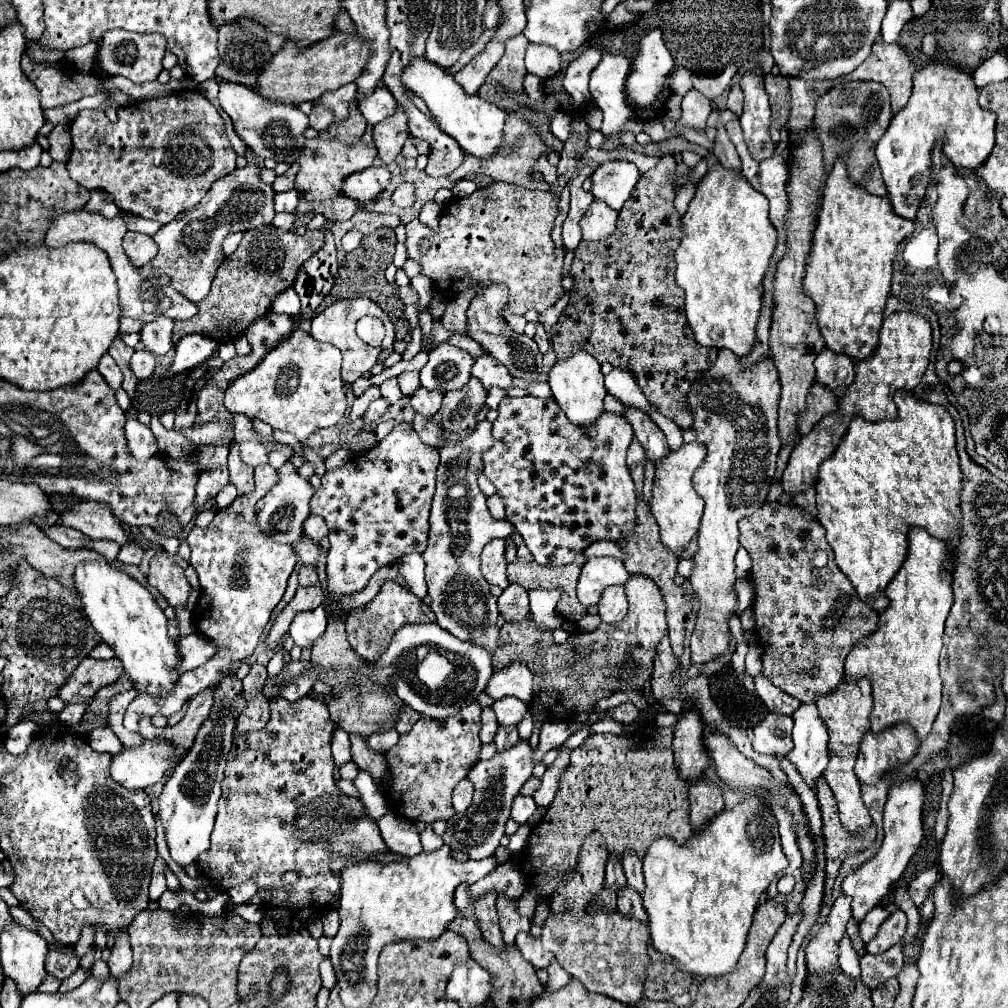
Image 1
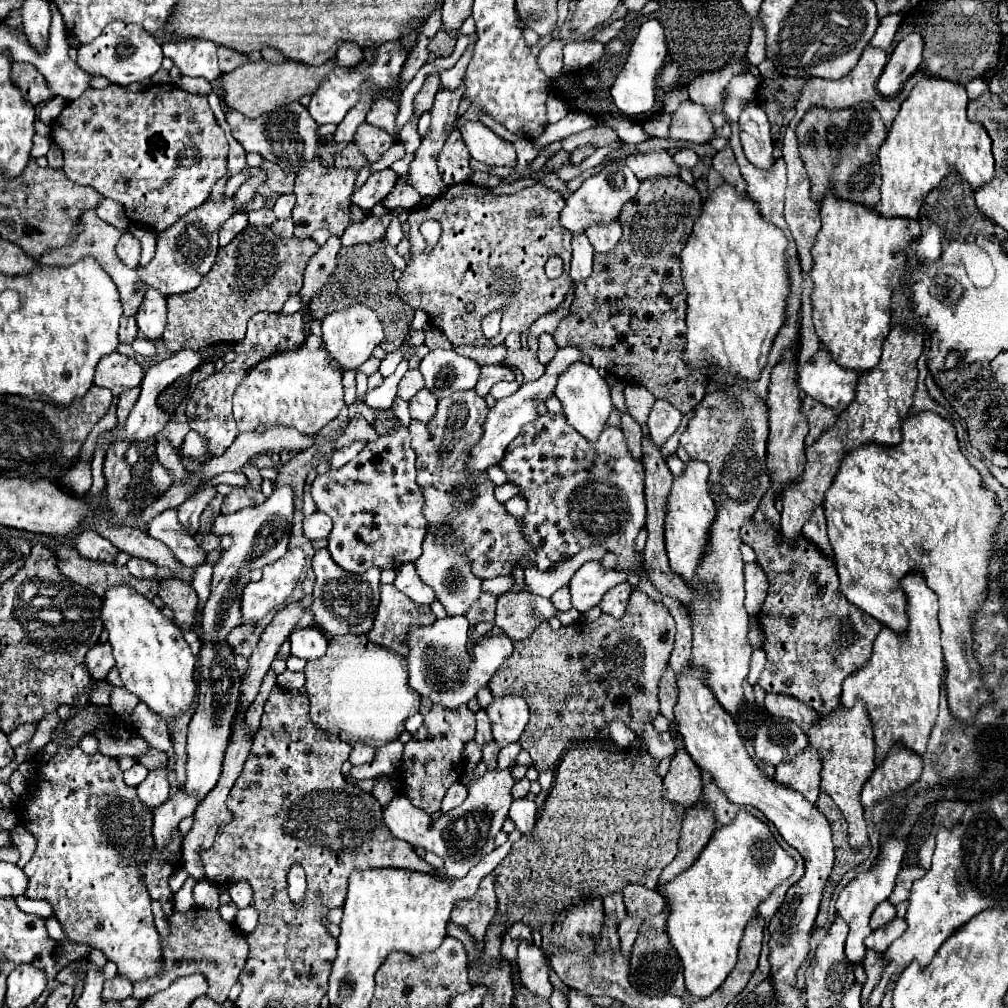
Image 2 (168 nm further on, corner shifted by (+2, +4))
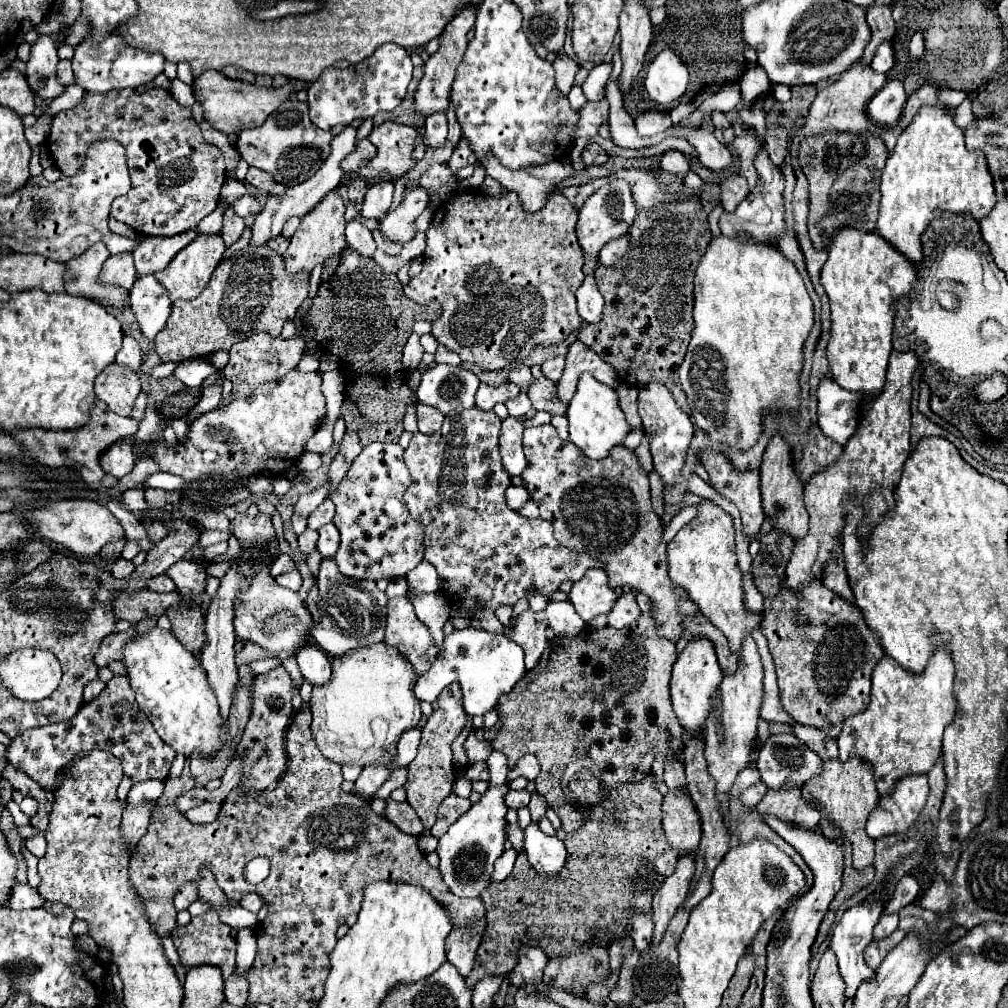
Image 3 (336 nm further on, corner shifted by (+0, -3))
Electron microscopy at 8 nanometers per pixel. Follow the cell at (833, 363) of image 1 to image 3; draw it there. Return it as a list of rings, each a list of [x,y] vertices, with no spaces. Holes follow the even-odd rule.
[[[822,377],[818,391],[818,425],[824,435],[844,445],[856,431],[864,393],[852,393],[842,389],[834,379]]]

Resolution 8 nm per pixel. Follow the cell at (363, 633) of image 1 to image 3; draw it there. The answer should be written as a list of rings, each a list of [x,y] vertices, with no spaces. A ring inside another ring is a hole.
[[[406,597],[388,599],[388,617],[386,617],[386,637],[388,647],[398,649],[422,675],[428,669],[428,663],[436,657],[436,643],[430,635],[430,629],[416,619],[412,603]]]

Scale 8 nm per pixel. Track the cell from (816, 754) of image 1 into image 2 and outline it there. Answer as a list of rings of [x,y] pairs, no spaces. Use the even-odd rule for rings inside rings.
[[[808,746],[792,762],[782,762],[776,768],[774,780],[800,792],[810,804],[816,804],[820,794],[820,758]]]

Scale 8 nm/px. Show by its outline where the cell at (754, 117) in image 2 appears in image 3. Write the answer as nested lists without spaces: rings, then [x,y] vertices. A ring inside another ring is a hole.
[[[760,143],[760,149],[754,157],[754,167],[758,171],[758,185],[756,189],[740,203],[740,207],[734,213],[722,213],[720,217],[720,229],[724,235],[736,235],[736,233],[744,233],[748,237],[752,237],[754,241],[762,241],[762,243],[772,243],[774,239],[778,239],[784,231],[784,203],[782,203],[782,191],[784,191],[784,173],[780,167],[776,167],[770,161],[770,155],[764,147],[764,143]]]

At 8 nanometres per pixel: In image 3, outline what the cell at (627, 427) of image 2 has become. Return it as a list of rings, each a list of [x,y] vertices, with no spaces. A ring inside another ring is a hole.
[[[618,385],[616,387],[618,393],[618,401],[620,401],[620,409],[626,415],[626,421],[630,425],[630,429],[640,429],[642,427],[642,419],[638,415],[636,409],[636,397],[638,397],[638,389],[636,387],[628,387],[628,385]]]

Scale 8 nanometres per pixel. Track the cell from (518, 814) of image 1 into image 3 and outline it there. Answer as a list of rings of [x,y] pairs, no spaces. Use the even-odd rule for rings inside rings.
[[[534,821],[524,827],[524,851],[540,875],[556,875],[564,867],[564,843],[556,835],[546,835]]]

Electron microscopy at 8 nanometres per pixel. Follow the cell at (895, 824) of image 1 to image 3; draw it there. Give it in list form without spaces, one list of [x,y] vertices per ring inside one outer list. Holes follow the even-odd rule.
[[[860,901],[854,907],[850,907],[848,911],[842,913],[842,917],[840,917],[840,921],[834,929],[830,947],[836,951],[836,957],[838,957],[840,975],[844,977],[844,983],[846,983],[846,997],[854,997],[860,983],[874,977],[874,971],[866,965],[862,953],[864,953],[866,945],[872,941],[872,929],[878,923],[882,913],[884,913],[884,903],[882,901]]]

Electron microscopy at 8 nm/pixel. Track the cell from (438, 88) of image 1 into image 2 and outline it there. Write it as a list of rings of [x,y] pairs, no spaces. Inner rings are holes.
[[[466,122],[460,128],[460,134],[474,160],[488,166],[516,166],[514,146],[488,130],[482,122]]]

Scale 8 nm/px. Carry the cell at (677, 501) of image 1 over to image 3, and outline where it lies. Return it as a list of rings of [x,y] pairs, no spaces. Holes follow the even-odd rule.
[[[710,499],[698,503],[696,509],[698,515],[688,525],[684,525],[668,543],[668,573],[670,579],[680,585],[698,605],[700,613],[706,615],[726,635],[732,653],[738,655],[744,633],[758,627],[762,615],[754,615],[744,607],[740,583],[742,575],[736,561],[732,517]]]

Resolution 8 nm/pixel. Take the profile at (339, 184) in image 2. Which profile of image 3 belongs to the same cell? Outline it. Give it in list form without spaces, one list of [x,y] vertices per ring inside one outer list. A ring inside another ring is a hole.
[[[332,191],[332,193],[324,195],[324,199],[308,215],[304,215],[300,219],[300,227],[292,235],[290,247],[284,253],[288,271],[292,271],[292,273],[308,271],[310,273],[316,265],[322,265],[324,259],[340,253],[346,247],[346,237],[344,237],[344,229],[346,229],[344,209],[346,209],[346,203],[342,201],[342,197],[336,191]]]

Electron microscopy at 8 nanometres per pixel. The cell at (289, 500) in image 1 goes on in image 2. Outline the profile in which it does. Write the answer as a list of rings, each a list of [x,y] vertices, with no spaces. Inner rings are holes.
[[[278,486],[262,506],[244,508],[228,516],[220,514],[214,520],[212,532],[232,536],[232,546],[222,550],[220,560],[214,566],[210,598],[200,618],[202,626],[202,648],[198,652],[200,690],[198,690],[198,708],[188,726],[188,764],[186,764],[188,780],[184,784],[184,790],[188,794],[200,794],[204,798],[220,778],[222,758],[230,738],[230,726],[238,710],[238,696],[240,696],[240,672],[234,666],[234,652],[228,646],[226,638],[230,630],[242,622],[240,596],[242,588],[250,582],[250,570],[264,568],[266,564],[272,564],[274,560],[286,554],[290,540],[292,512],[294,512],[292,488]]]

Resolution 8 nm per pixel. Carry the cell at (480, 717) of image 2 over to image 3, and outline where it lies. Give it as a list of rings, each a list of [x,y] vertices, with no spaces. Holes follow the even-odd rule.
[[[470,733],[466,743],[464,743],[464,749],[466,749],[466,755],[470,759],[470,763],[476,763],[476,761],[486,761],[488,755],[492,753],[492,745],[486,741],[486,739],[478,739],[476,733]]]

